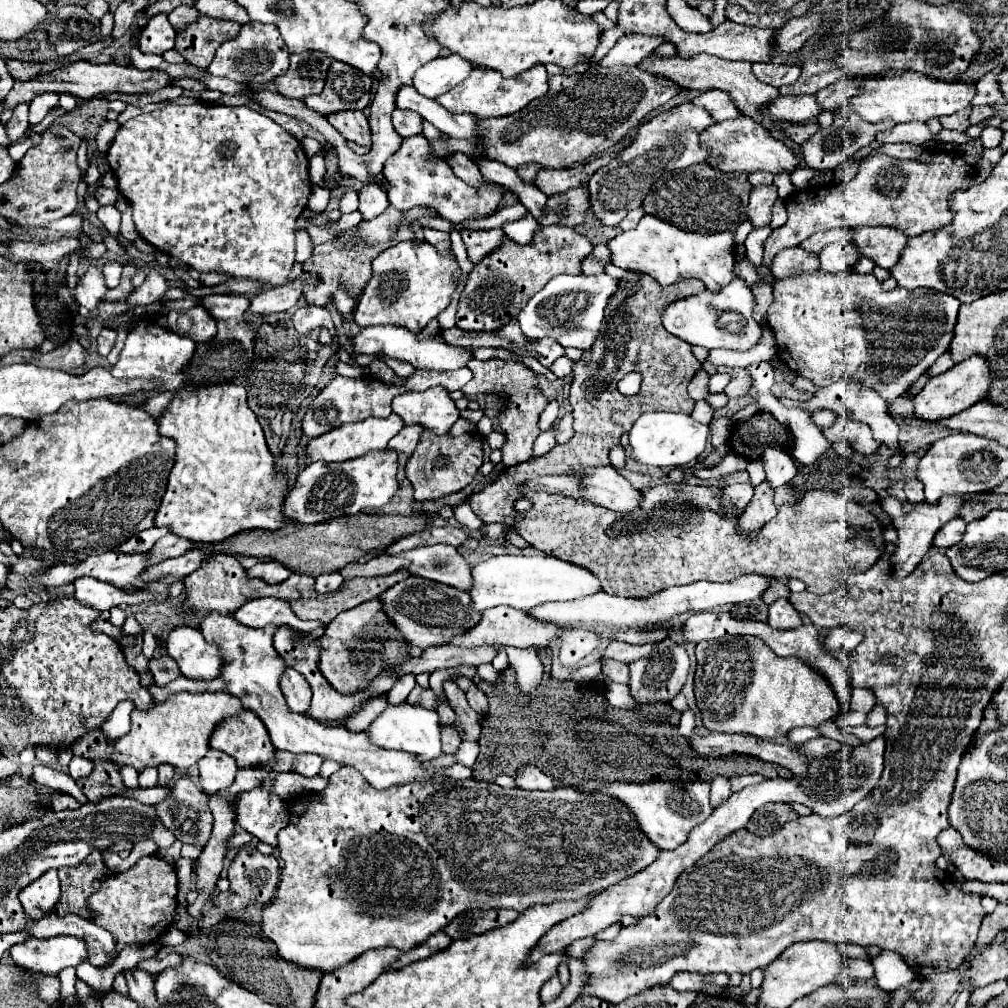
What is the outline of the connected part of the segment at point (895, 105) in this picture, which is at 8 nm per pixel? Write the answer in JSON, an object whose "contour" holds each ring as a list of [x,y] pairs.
{"contour":[[[890,72],[886,76],[878,76],[878,78],[870,78],[868,84],[860,86],[860,94],[856,94],[850,104],[846,108],[840,108],[840,112],[854,112],[860,118],[864,118],[866,122],[882,122],[882,120],[894,120],[894,122],[926,122],[928,118],[938,118],[944,114],[954,114],[962,108],[966,108],[972,98],[974,98],[976,90],[972,84],[966,82],[942,82],[942,80],[934,80],[928,78],[924,74],[918,72]]]}

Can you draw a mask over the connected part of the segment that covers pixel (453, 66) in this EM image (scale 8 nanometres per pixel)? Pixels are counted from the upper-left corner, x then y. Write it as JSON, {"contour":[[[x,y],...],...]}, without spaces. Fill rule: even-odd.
{"contour":[[[458,54],[440,56],[414,74],[414,88],[426,98],[438,98],[450,88],[464,82],[474,66]]]}

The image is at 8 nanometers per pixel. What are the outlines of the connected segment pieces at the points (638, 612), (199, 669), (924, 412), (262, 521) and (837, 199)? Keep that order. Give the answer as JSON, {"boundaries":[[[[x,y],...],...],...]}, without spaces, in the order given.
{"boundaries":[[[[750,574],[742,576],[734,582],[728,584],[716,584],[716,582],[694,582],[686,586],[674,586],[666,588],[662,592],[656,592],[646,598],[620,598],[614,594],[606,592],[596,592],[584,598],[576,598],[570,602],[546,602],[536,608],[532,608],[528,614],[534,620],[540,622],[550,622],[556,626],[594,626],[594,630],[652,630],[658,626],[664,626],[678,614],[688,614],[688,612],[706,612],[714,610],[718,606],[726,604],[738,604],[738,602],[748,602],[756,600],[762,596],[762,592],[768,588],[768,580],[762,574]]],[[[188,626],[172,628],[166,640],[166,648],[168,656],[178,662],[186,678],[208,682],[220,676],[222,656],[218,654],[218,648],[202,638],[200,630]]],[[[970,356],[968,360],[962,360],[954,368],[938,374],[926,382],[926,386],[914,398],[916,418],[928,420],[928,422],[938,422],[946,416],[954,416],[954,414],[970,408],[978,400],[982,400],[988,394],[992,382],[994,382],[994,374],[990,372],[990,364],[986,362],[986,358]]],[[[222,384],[178,390],[172,404],[158,418],[158,432],[162,436],[170,434],[168,438],[174,438],[178,448],[154,528],[166,526],[170,534],[210,544],[244,530],[278,530],[292,524],[284,514],[288,474],[274,466],[274,454],[246,402],[244,386]]],[[[926,150],[920,158],[914,160],[896,160],[886,154],[872,154],[862,158],[856,176],[850,182],[834,184],[832,188],[820,188],[812,192],[798,190],[788,198],[788,222],[782,228],[772,230],[772,234],[764,242],[764,266],[756,268],[762,284],[772,284],[774,276],[770,272],[772,258],[790,246],[802,244],[806,238],[820,230],[830,230],[838,226],[858,228],[858,226],[894,226],[898,230],[908,232],[910,236],[920,236],[928,230],[944,228],[954,218],[949,209],[949,196],[952,192],[936,190],[934,186],[926,186],[924,178],[924,162],[948,158],[946,152]]]]}

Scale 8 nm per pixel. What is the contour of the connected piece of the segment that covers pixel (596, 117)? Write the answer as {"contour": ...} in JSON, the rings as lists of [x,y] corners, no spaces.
{"contour":[[[594,66],[582,74],[550,76],[548,82],[548,94],[540,100],[532,100],[520,112],[502,118],[482,120],[482,148],[476,148],[472,142],[454,140],[446,134],[442,136],[446,144],[432,142],[430,148],[434,148],[434,154],[442,158],[448,150],[460,150],[470,158],[474,158],[482,150],[492,160],[504,162],[510,168],[520,168],[528,162],[538,162],[546,168],[568,168],[574,162],[584,162],[610,150],[632,128],[636,128],[636,124],[644,116],[666,104],[682,90],[674,82],[670,84],[670,80],[666,78],[650,76],[636,66]]]}

